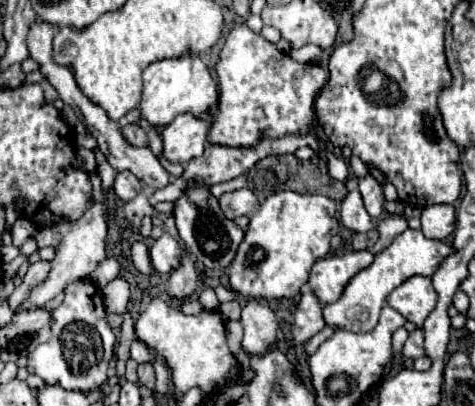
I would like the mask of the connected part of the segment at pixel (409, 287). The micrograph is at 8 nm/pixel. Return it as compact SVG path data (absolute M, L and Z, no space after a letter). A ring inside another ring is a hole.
M413 276L405 280L387 298L387 304L391 308L401 312L401 316L405 316L421 330L425 318L435 308L435 302L437 302L437 294L431 286L431 278L423 278L423 276Z

